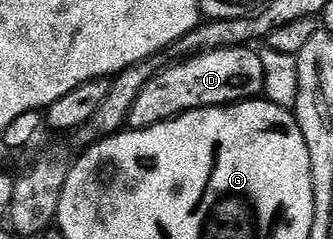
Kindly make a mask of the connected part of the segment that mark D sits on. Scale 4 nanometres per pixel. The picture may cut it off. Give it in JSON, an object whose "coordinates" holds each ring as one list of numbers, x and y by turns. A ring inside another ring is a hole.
{"coordinates":[[253,46,225,47,215,51,204,51,201,55,191,55,190,58,171,62,155,73,152,81,140,89,140,97,130,110,129,126,135,131,143,131,152,125,167,123,178,115,186,115,189,111,199,111,205,107,228,107,231,103,245,103,248,99,259,98,265,89,264,66,261,57]]}

